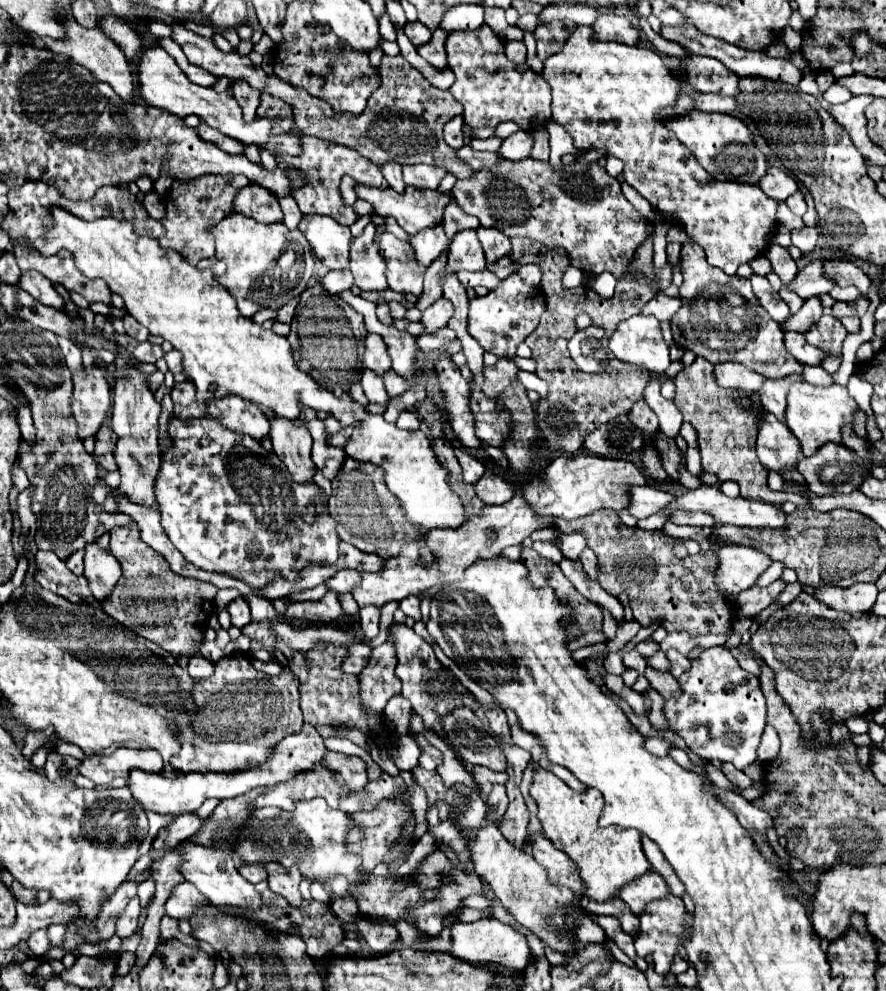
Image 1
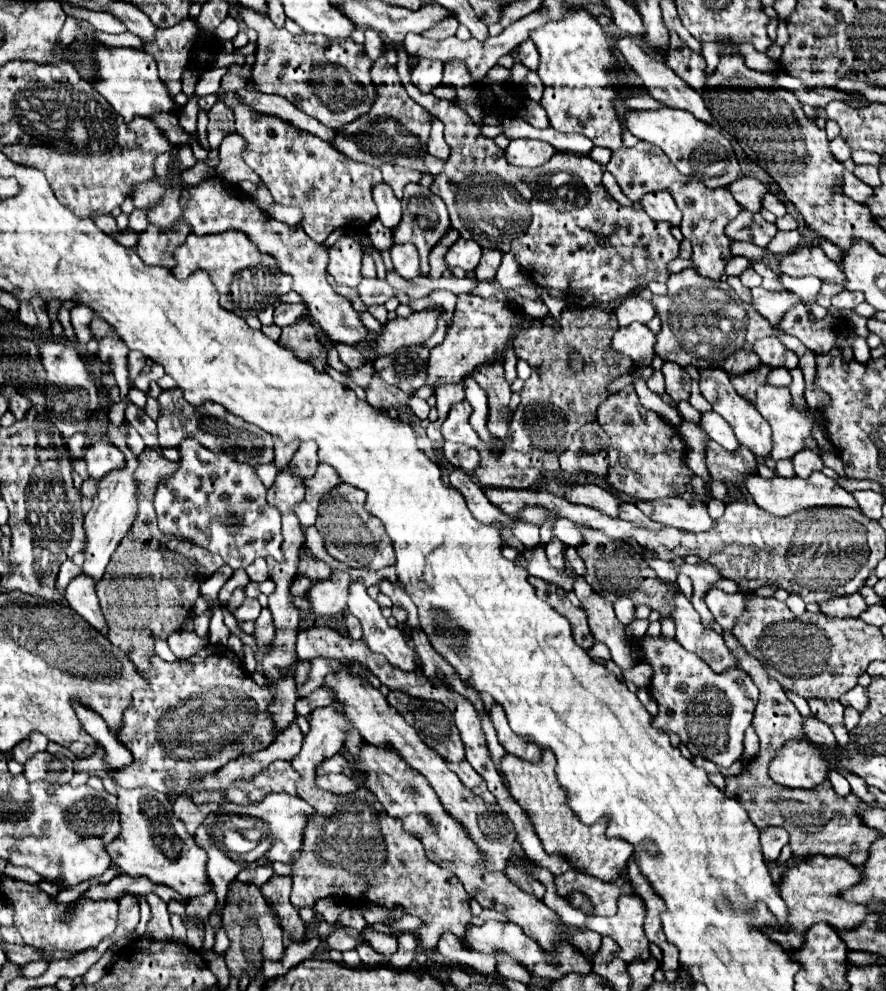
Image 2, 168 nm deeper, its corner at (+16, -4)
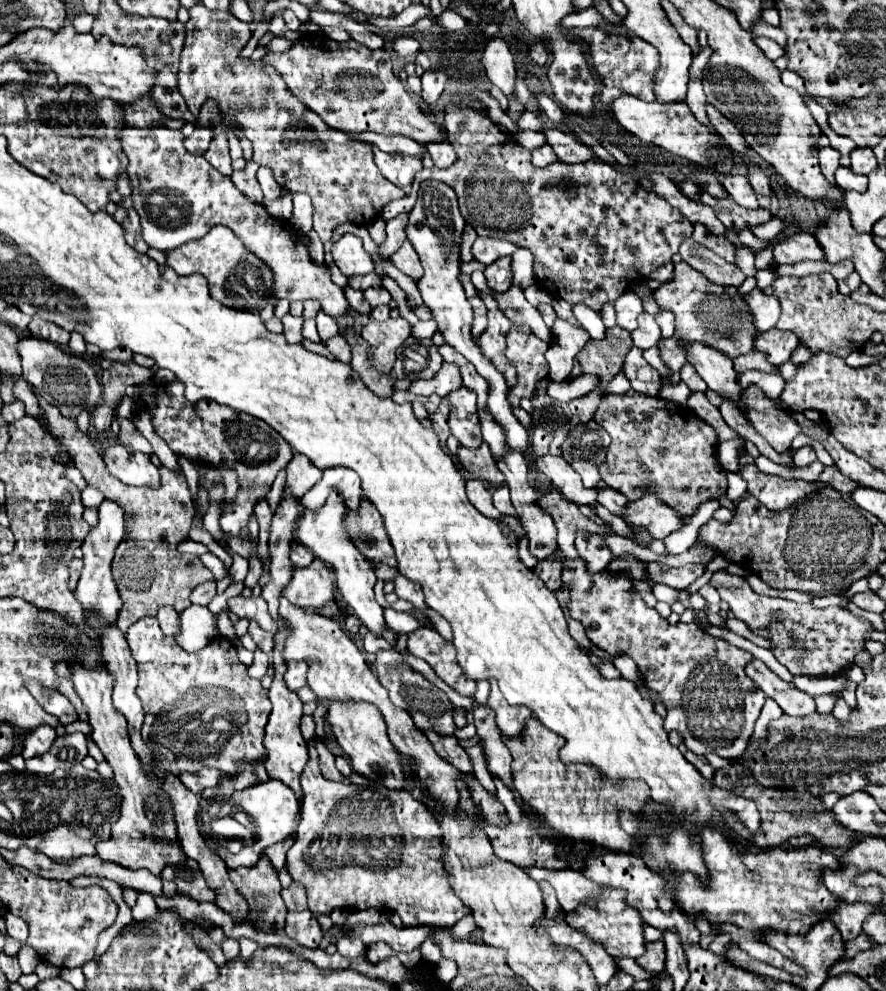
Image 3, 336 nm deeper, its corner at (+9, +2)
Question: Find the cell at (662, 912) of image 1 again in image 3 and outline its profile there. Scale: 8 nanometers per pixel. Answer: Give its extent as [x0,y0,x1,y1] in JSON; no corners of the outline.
[567,888,645,958]

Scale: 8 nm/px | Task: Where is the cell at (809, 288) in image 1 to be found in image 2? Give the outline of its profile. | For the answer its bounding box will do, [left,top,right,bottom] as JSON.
[750,286,800,326]

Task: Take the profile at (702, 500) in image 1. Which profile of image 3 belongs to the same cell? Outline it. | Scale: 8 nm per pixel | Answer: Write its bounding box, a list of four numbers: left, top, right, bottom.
[623,494,687,540]

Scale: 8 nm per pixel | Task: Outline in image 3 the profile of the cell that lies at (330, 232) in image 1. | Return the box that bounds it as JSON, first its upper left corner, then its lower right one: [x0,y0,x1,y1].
[121,128,349,320]

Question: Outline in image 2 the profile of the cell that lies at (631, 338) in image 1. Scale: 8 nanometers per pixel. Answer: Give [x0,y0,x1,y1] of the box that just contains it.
[612,324,656,366]

